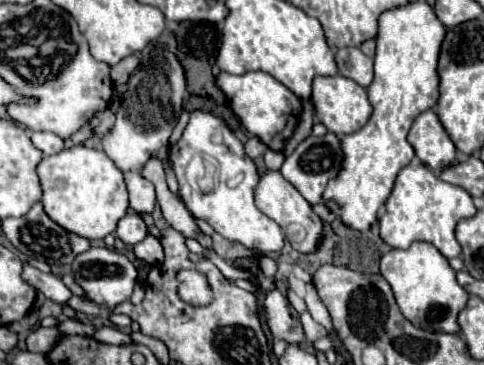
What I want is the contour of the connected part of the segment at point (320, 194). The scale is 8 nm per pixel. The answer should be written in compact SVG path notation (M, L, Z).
M328 132L326 136L308 136L306 140L302 140L298 148L284 160L280 172L310 204L324 204L324 190L328 182L340 174L342 160L342 142L334 132Z

